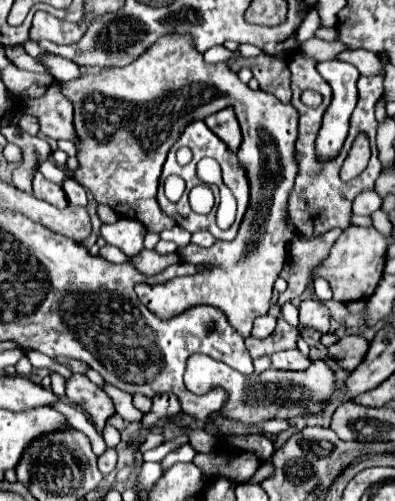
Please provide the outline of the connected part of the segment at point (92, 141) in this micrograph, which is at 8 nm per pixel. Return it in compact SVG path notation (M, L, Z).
M164 36L154 46L150 46L136 62L124 68L104 68L98 74L84 74L76 80L60 82L62 94L74 104L74 126L78 134L80 162L80 170L76 170L76 180L92 192L96 202L110 206L118 216L136 218L150 232L162 232L166 228L172 228L174 220L168 218L168 214L164 214L156 202L158 178L168 150L190 122L204 120L224 106L234 106L244 132L240 150L236 154L244 164L250 180L250 206L246 210L236 240L216 240L212 248L203 248L193 243L178 248L177 253L183 262L202 264L204 269L192 278L174 278L158 286L138 284L136 294L140 302L146 308L154 310L158 318L172 318L192 306L214 306L224 312L228 322L238 330L242 338L248 338L254 318L266 314L270 308L274 282L278 280L280 270L286 262L286 242L296 234L296 230L286 222L286 206L296 178L294 142L298 136L298 110L292 104L282 104L268 92L250 90L248 84L240 82L240 78L230 72L226 64L206 64L202 54L192 44L194 42L190 36Z

